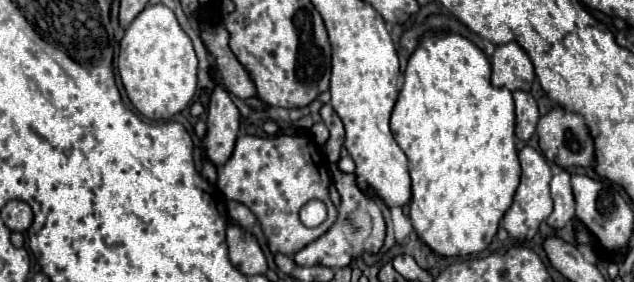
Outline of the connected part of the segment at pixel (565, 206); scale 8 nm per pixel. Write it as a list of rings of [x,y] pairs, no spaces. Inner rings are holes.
[[[560,171],[550,181],[550,193],[554,199],[554,211],[546,219],[552,229],[562,229],[574,217],[574,195],[570,187],[570,173]]]

